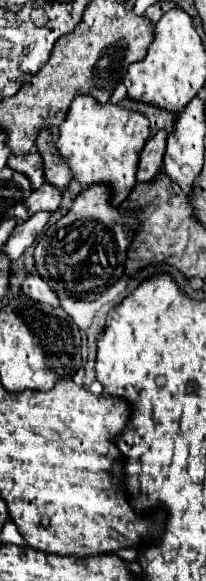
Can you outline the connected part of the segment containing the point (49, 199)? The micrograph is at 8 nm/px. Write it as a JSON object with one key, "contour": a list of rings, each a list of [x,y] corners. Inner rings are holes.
{"contour":[[[42,184],[38,190],[32,192],[32,196],[26,200],[26,208],[30,214],[36,214],[40,210],[44,212],[54,212],[60,204],[60,198],[62,198],[62,192],[56,190],[54,186],[50,184]]]}

